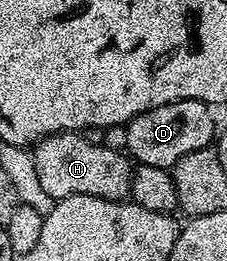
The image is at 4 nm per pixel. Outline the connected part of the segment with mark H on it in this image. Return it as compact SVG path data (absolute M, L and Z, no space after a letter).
M61 131L58 135L49 135L32 148L35 174L43 191L54 200L72 195L128 200L134 168L130 156L85 138L89 137L76 131Z

